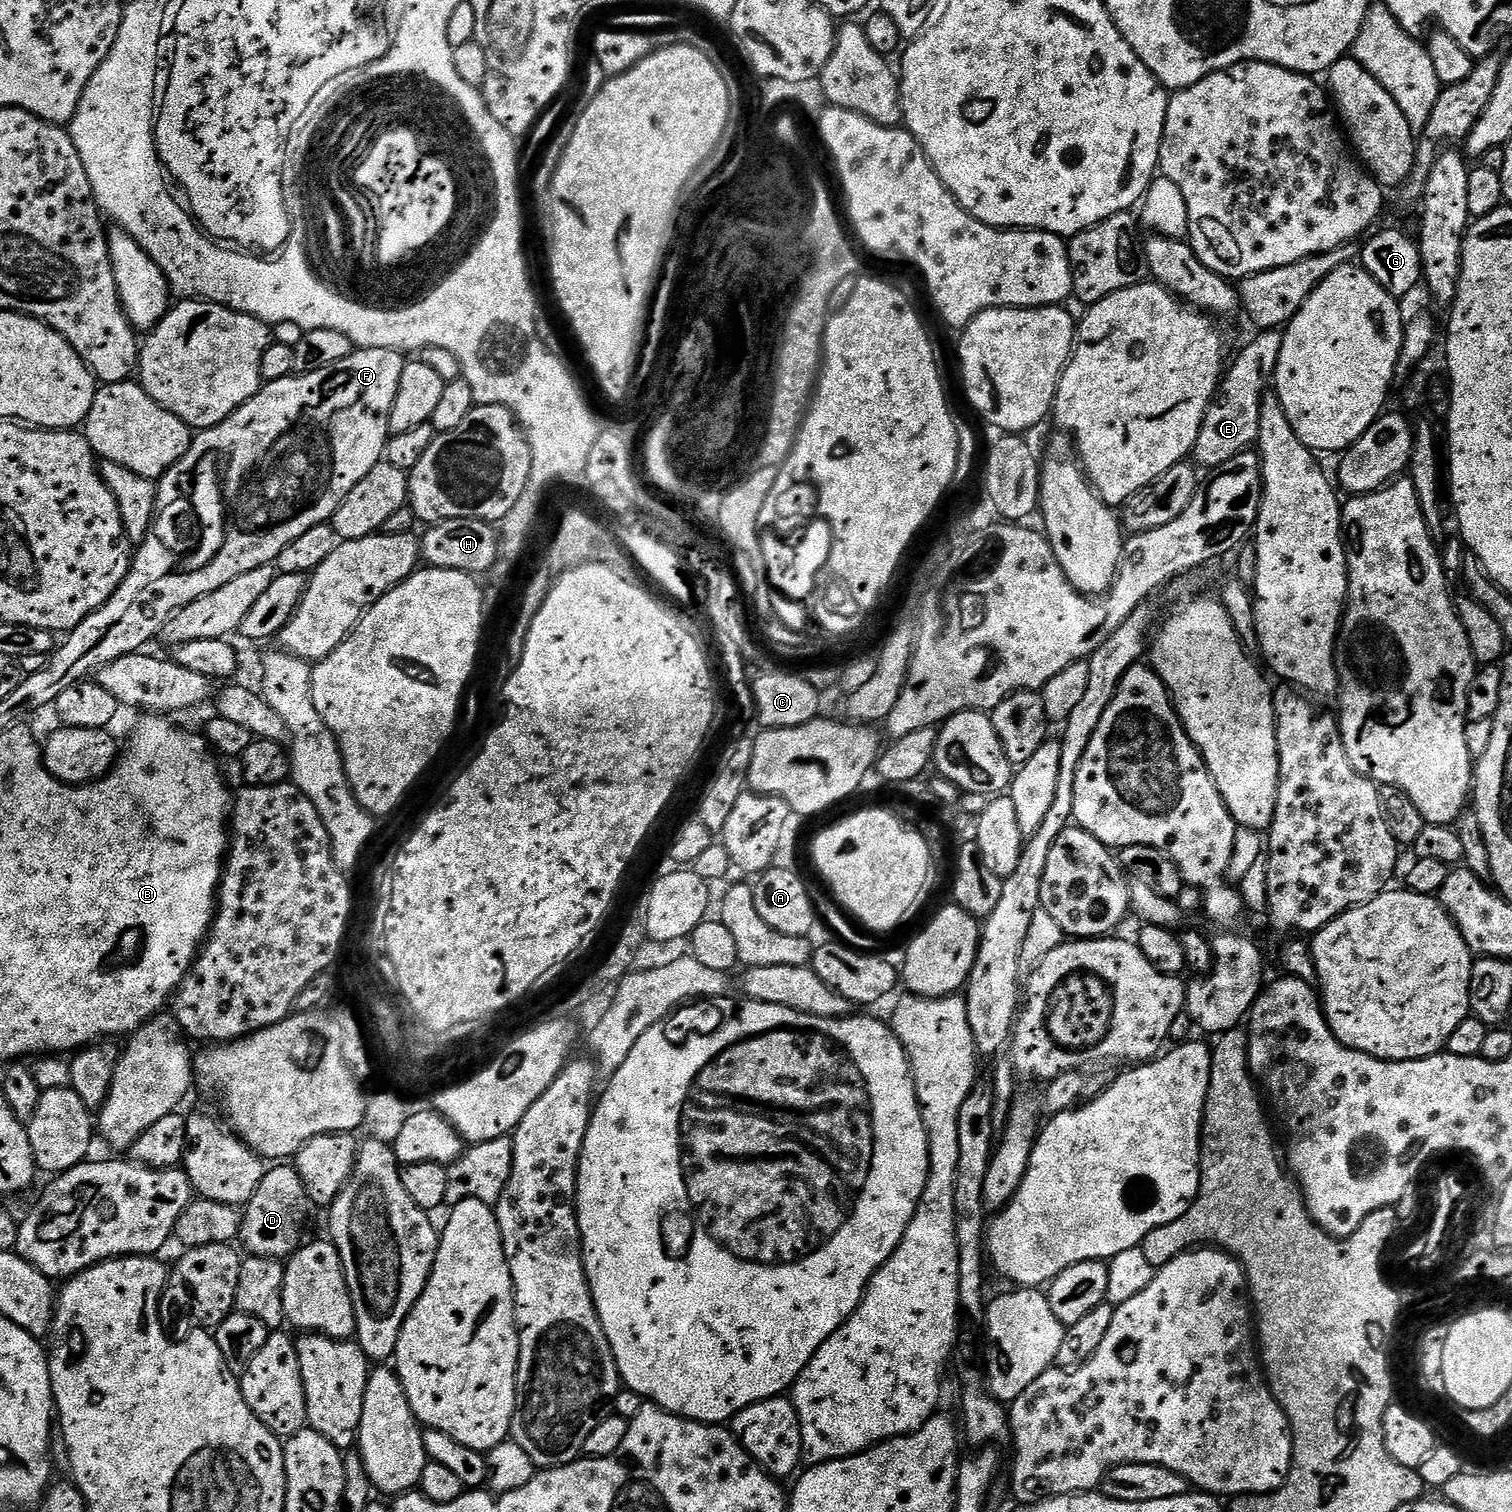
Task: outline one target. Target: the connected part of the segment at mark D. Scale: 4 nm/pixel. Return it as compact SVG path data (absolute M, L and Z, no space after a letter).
M269 1167L264 1173L258 1190L254 1190L254 1198L250 1198L250 1202L244 1205L242 1209L238 1240L239 1243L244 1243L245 1249L243 1248L243 1251L254 1256L265 1256L278 1261L283 1261L291 1256L297 1248L301 1247L302 1239L300 1240L300 1235L303 1234L304 1223L308 1220L308 1208L310 1209L310 1201L306 1194L306 1186L302 1182L300 1175L297 1174L295 1167Z

